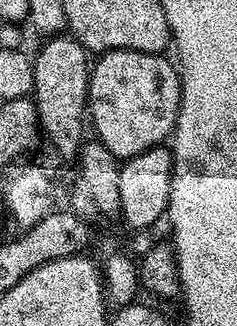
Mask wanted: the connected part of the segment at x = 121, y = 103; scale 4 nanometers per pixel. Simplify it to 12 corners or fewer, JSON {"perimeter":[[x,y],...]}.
{"perimeter":[[158,53],[91,62],[86,113],[117,159],[171,138],[180,74]]}

